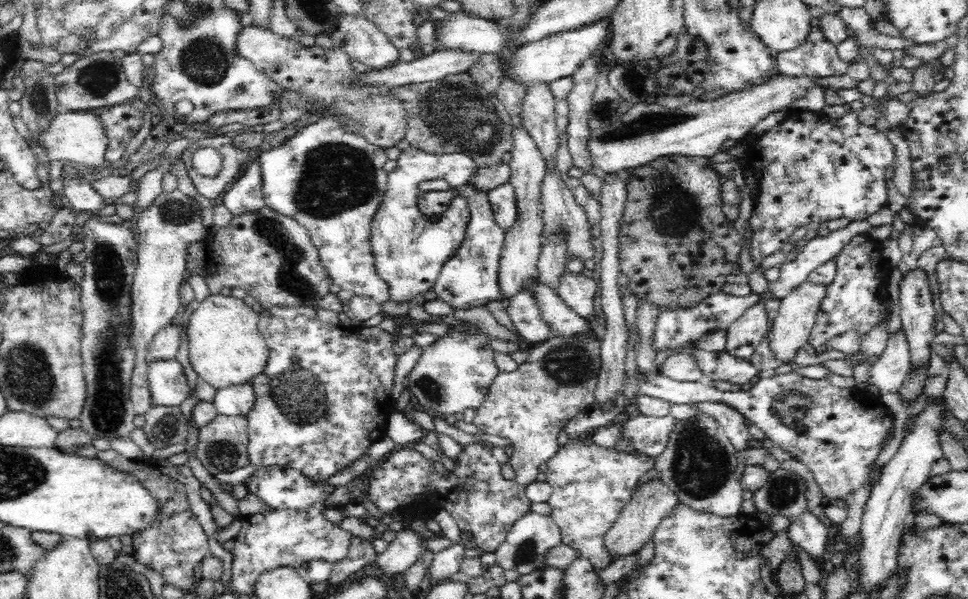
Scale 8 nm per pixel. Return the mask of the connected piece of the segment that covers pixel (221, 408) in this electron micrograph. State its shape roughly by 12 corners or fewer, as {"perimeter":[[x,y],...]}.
{"perimeter":[[250,383],[216,390],[219,415],[246,416],[256,400]]}

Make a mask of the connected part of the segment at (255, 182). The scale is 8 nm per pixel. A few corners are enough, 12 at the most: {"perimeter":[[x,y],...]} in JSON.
{"perimeter":[[256,158],[219,202],[233,217],[265,206]]}

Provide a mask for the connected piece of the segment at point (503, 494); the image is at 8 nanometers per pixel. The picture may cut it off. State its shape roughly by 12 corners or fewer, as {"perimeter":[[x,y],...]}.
{"perimeter":[[478,443],[442,475],[413,446],[366,474],[365,501],[432,519],[495,552],[531,511]]}

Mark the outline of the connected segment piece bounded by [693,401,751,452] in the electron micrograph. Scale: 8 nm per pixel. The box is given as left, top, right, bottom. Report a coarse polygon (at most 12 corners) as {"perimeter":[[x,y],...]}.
{"perimeter":[[721,402],[693,406],[722,425],[737,452],[750,448],[747,420]]}

